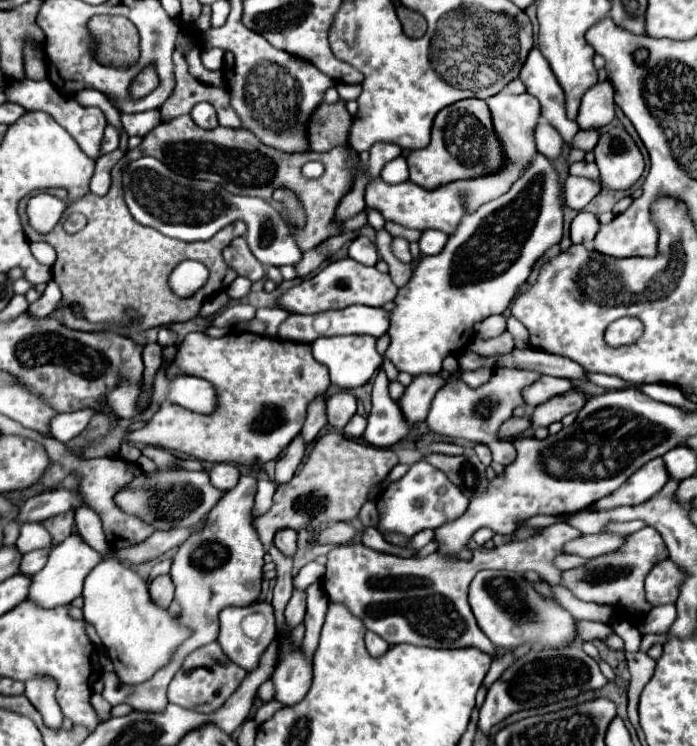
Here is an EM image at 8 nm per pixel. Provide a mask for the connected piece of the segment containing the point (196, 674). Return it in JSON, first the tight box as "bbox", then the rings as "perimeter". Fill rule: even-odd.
{"bbox":[168,643,248,713],"perimeter":[[[210,643],[210,645],[204,645],[196,651],[192,651],[184,659],[182,667],[178,669],[178,673],[174,675],[174,679],[168,685],[168,701],[174,705],[180,705],[180,707],[198,711],[198,713],[216,711],[240,687],[240,683],[246,675],[248,673],[242,667],[238,667],[224,655],[224,651],[218,643]]]}

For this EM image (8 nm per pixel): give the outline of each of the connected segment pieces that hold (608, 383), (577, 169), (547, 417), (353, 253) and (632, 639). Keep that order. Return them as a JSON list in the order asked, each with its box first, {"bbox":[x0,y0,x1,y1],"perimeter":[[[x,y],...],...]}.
[{"bbox":[587,373,631,389],"perimeter":[[[587,373],[588,380],[605,389],[623,389],[631,384],[617,376],[609,376],[601,373]]]},{"bbox":[570,161,600,183],"perimeter":[[[578,161],[570,166],[570,175],[580,175],[580,177],[588,177],[600,183],[598,179],[598,167],[594,163],[586,163],[586,161]]]},{"bbox":[530,389,586,429],"perimeter":[[[576,389],[566,395],[558,395],[554,399],[548,399],[546,403],[534,407],[534,411],[530,415],[530,427],[532,429],[548,427],[550,423],[560,421],[564,415],[568,415],[572,411],[580,411],[584,401],[586,401],[586,397]]]},{"bbox":[348,237,378,265],"perimeter":[[[356,237],[350,245],[348,245],[348,255],[362,263],[362,265],[376,265],[378,261],[378,253],[376,253],[376,247],[370,239],[366,237]]]},{"bbox":[614,621,642,651],"perimeter":[[[616,621],[614,623],[614,633],[624,641],[624,651],[638,651],[642,633],[638,631],[638,627],[634,623],[630,623],[630,621]]]}]

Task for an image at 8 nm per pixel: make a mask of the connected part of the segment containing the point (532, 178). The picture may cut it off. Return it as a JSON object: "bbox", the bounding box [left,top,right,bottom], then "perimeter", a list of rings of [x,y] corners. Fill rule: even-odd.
{"bbox":[386,155,562,377],"perimeter":[[[536,155],[524,175],[520,175],[520,179],[504,195],[462,217],[462,223],[458,223],[454,235],[448,237],[444,251],[432,257],[420,257],[410,281],[400,287],[398,295],[394,297],[388,329],[390,345],[386,349],[386,357],[396,365],[398,371],[406,371],[414,377],[438,373],[444,357],[464,351],[474,341],[476,323],[508,309],[520,285],[532,273],[536,261],[562,239],[562,223],[562,187],[558,173],[544,155]]]}

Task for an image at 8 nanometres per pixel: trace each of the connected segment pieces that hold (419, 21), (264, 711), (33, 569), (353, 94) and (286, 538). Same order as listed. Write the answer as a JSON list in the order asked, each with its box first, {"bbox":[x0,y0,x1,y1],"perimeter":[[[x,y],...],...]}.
[{"bbox":[394,1,426,37],"perimeter":[[[400,1],[394,3],[396,5],[396,13],[398,13],[398,19],[404,27],[404,33],[408,37],[422,37],[426,33],[426,19],[418,13],[418,11],[412,11],[408,7],[404,7]]]},{"bbox":[254,701,282,725],"perimeter":[[[274,701],[264,703],[264,705],[256,711],[256,715],[254,715],[256,725],[262,725],[264,721],[268,721],[268,719],[274,715],[274,711],[276,711],[276,709],[280,709],[280,707],[282,707],[282,705],[280,705],[280,703],[274,703]]]},{"bbox":[18,549,50,577],"perimeter":[[[36,549],[36,551],[26,553],[26,555],[22,557],[22,561],[20,561],[20,569],[18,569],[18,573],[30,575],[30,577],[32,577],[34,573],[38,573],[38,571],[46,565],[48,551],[50,551],[50,549]]]},{"bbox":[336,83,362,101],"perimeter":[[[338,83],[336,89],[338,89],[342,101],[354,101],[354,99],[358,99],[358,95],[362,91],[360,85],[346,85],[346,83]]]},{"bbox":[274,529,296,555],"perimeter":[[[282,529],[274,537],[274,545],[284,553],[284,555],[294,555],[296,551],[296,531],[294,529]]]}]

